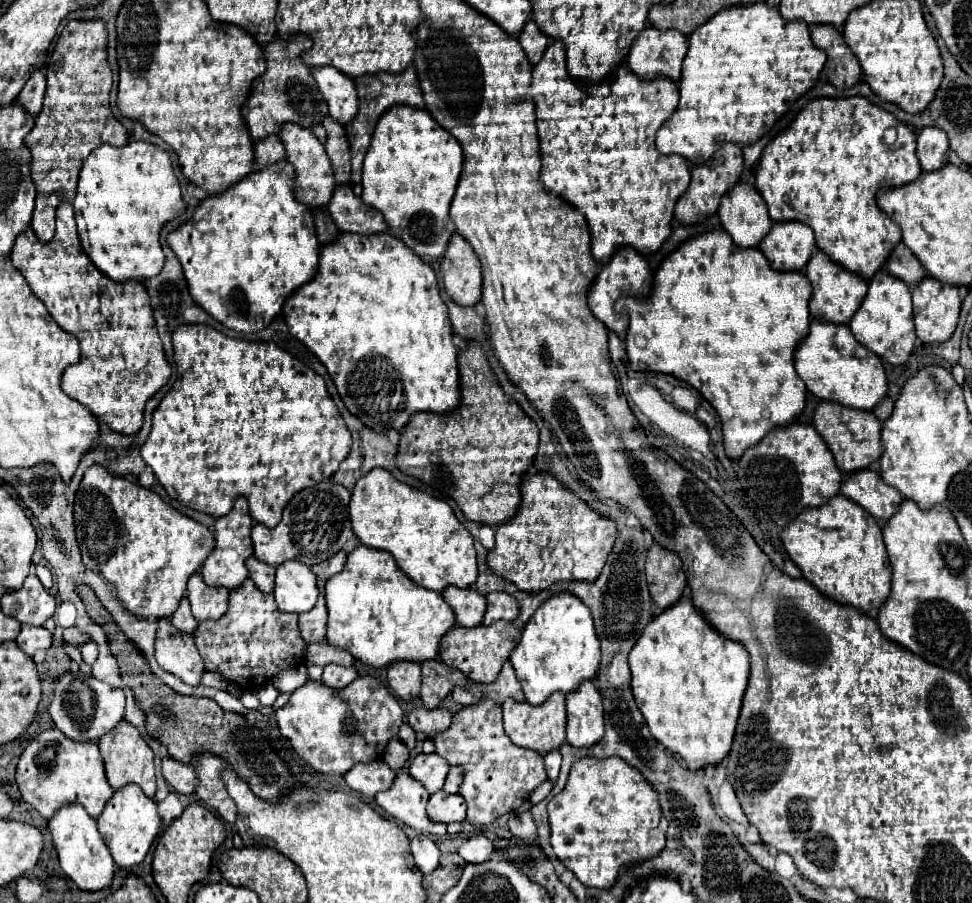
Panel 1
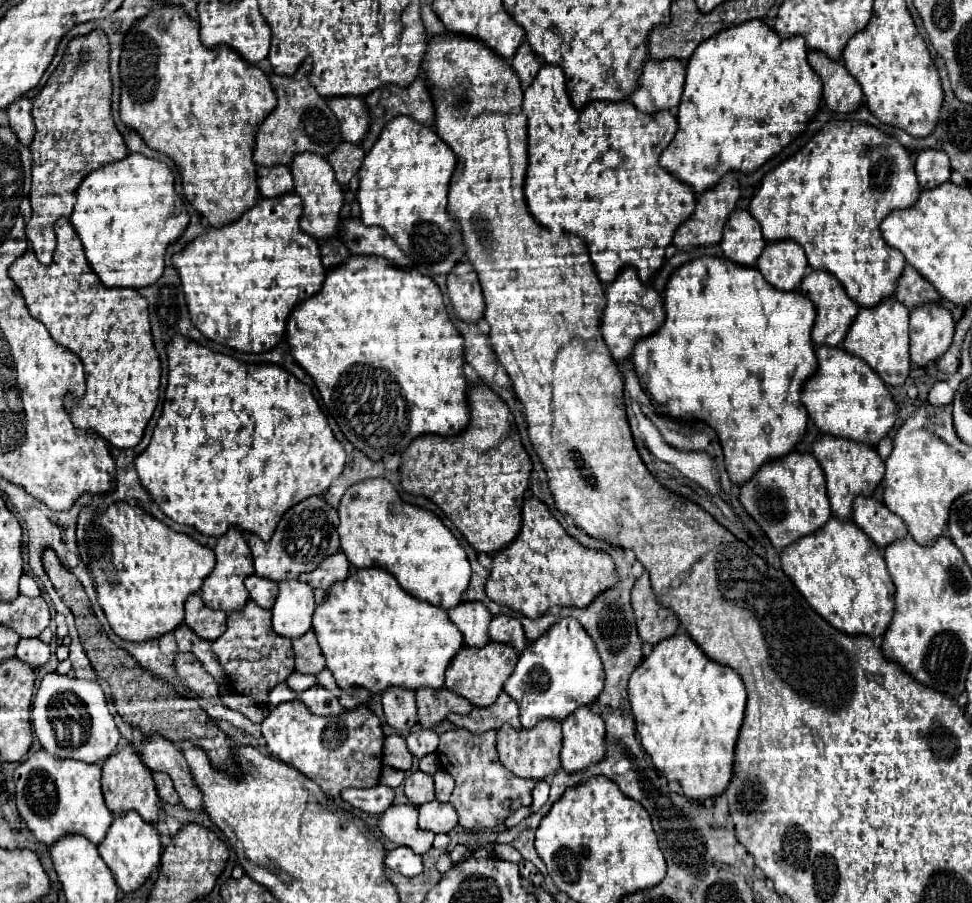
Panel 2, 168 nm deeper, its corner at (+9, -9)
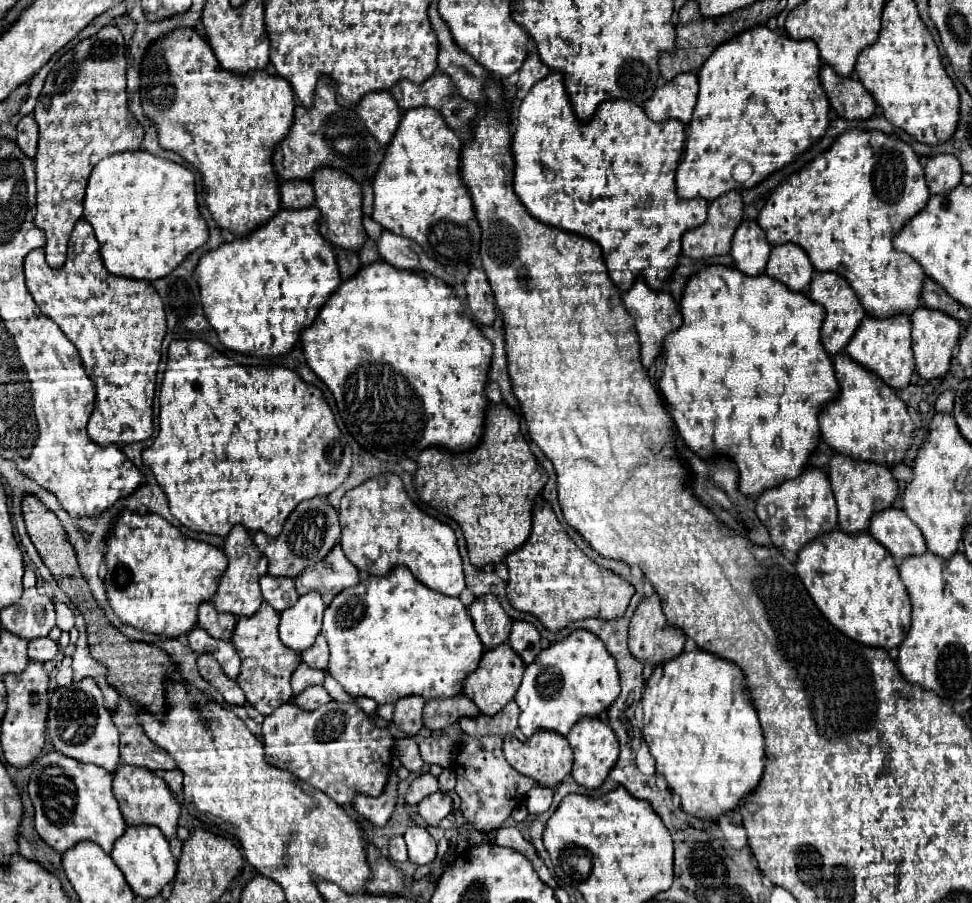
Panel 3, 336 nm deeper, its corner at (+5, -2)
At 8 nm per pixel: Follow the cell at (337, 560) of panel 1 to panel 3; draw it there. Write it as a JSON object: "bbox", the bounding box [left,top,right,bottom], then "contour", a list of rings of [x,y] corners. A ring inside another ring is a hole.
{"bbox":[295,544,359,604],"contour":[[[339,544],[317,566],[309,566],[305,574],[295,578],[299,594],[315,590],[321,594],[325,604],[329,604],[343,588],[355,584],[359,584],[359,570],[345,558]]]}

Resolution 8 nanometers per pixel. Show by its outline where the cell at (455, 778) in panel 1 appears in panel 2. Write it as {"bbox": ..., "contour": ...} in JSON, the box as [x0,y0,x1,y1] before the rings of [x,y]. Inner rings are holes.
{"bbox":[435,769,455,803],"contour":[[[439,769],[439,771],[435,773],[435,797],[437,797],[437,801],[449,803],[453,785],[455,785],[455,783],[453,783],[453,777],[451,777],[447,771]]]}

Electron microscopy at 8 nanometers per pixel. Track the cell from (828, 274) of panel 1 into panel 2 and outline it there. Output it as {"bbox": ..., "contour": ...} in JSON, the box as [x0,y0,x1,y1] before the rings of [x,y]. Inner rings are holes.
{"bbox":[801,271,859,347],"contour":[[[811,271],[805,281],[801,283],[801,293],[805,297],[809,297],[817,309],[817,319],[813,325],[813,341],[815,345],[827,345],[827,347],[839,347],[839,343],[843,341],[845,333],[849,331],[849,325],[853,323],[855,315],[859,313],[859,307],[849,299],[849,295],[845,293],[843,285],[837,281],[837,277],[833,277],[831,273],[825,271]]]}

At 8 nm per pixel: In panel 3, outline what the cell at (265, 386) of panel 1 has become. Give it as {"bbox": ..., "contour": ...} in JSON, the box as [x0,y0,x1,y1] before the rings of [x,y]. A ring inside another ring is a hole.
{"bbox":[143,340,351,536],"contour":[[[173,340],[169,346],[169,362],[167,362],[167,370],[163,376],[163,386],[161,386],[161,412],[159,412],[159,436],[155,438],[155,442],[143,450],[143,464],[147,468],[151,468],[151,472],[155,474],[157,484],[163,488],[167,500],[169,500],[169,508],[171,514],[187,528],[195,530],[195,532],[207,532],[207,534],[217,534],[217,536],[227,536],[229,530],[235,524],[243,524],[247,530],[261,530],[267,536],[277,536],[281,534],[283,522],[287,520],[287,516],[293,512],[293,508],[309,498],[315,496],[327,496],[331,494],[335,488],[341,486],[341,482],[349,476],[349,468],[351,468],[351,448],[349,444],[339,444],[339,428],[335,424],[333,412],[327,406],[327,402],[321,396],[321,390],[315,388],[313,384],[307,386],[295,372],[291,372],[285,366],[275,366],[275,368],[263,368],[261,372],[253,366],[241,366],[235,364],[231,358],[227,358],[225,354],[219,354],[211,344],[203,342],[203,340]],[[341,446],[339,456],[333,454],[335,448]]]}

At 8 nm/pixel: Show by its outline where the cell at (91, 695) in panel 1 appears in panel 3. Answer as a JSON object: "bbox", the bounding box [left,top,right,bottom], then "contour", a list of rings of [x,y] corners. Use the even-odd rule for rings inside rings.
{"bbox":[47,678,121,774],"contour":[[[93,678],[71,682],[69,686],[59,686],[51,692],[47,730],[53,748],[69,758],[75,758],[83,764],[103,766],[111,774],[121,764],[119,734],[113,726],[113,718],[109,718],[109,708],[105,706],[103,694]]]}

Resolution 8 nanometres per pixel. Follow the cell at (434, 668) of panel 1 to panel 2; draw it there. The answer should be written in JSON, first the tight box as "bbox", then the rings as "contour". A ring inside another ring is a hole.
{"bbox":[417,689,473,729],"contour":[[[419,689],[417,691],[417,709],[419,709],[419,725],[431,729],[447,719],[449,713],[469,715],[473,705],[465,701],[465,697],[449,691],[449,689]]]}

